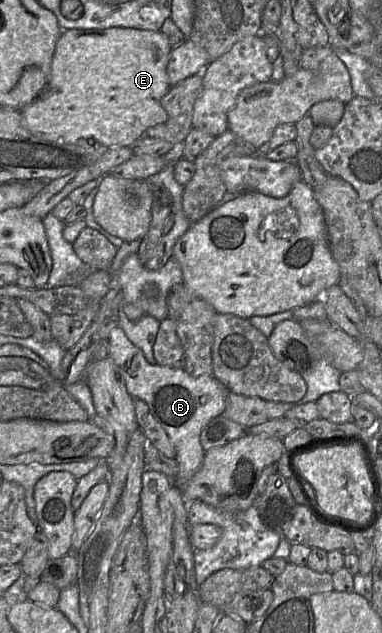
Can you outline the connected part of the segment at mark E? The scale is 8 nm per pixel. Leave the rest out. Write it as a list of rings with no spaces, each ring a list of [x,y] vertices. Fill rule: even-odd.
[[[126,27],[62,30],[44,94],[20,111],[25,127],[36,137],[56,144],[100,143],[108,148],[132,147],[145,136],[148,128],[167,120],[161,99],[171,88],[167,63],[172,48],[160,30]]]

